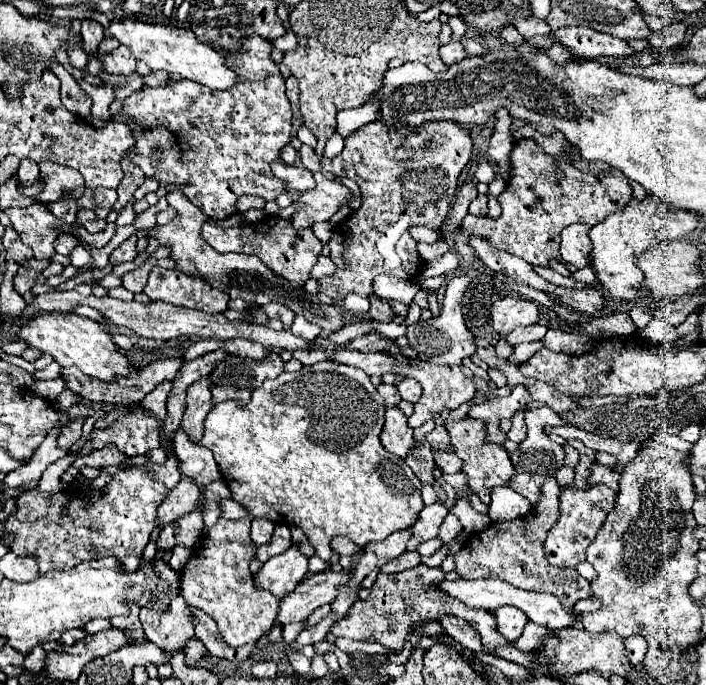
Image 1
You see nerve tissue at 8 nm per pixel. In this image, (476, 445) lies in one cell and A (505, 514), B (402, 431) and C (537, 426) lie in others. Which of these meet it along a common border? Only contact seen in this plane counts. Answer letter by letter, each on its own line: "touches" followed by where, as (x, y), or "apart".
A: touches (492, 489)
B: apart
C: touches (512, 466)

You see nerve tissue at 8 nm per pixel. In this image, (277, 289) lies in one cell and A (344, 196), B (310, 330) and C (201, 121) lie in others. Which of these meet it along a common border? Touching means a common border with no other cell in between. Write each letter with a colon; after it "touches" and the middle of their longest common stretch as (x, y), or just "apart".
A: apart
B: touches (311, 322)
C: touches (192, 202)

